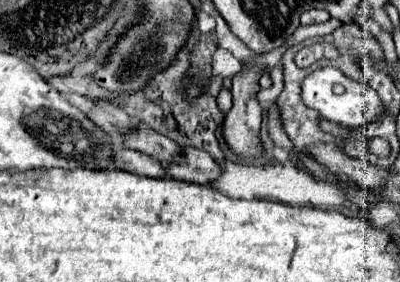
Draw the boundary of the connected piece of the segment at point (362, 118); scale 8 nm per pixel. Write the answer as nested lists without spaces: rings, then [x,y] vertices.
[[[320,67],[320,69],[312,71],[302,83],[302,99],[308,107],[320,111],[320,115],[324,119],[340,123],[342,127],[358,127],[358,125],[366,127],[384,111],[382,101],[372,87],[348,79],[336,67]]]

